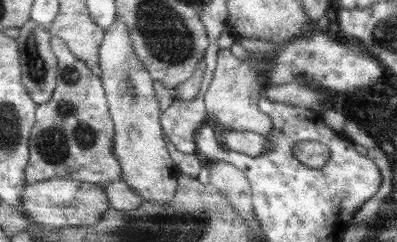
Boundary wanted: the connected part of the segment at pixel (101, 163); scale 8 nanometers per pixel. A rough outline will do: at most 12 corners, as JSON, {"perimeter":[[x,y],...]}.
{"perimeter":[[59,37],[26,181],[121,180],[102,82]]}

